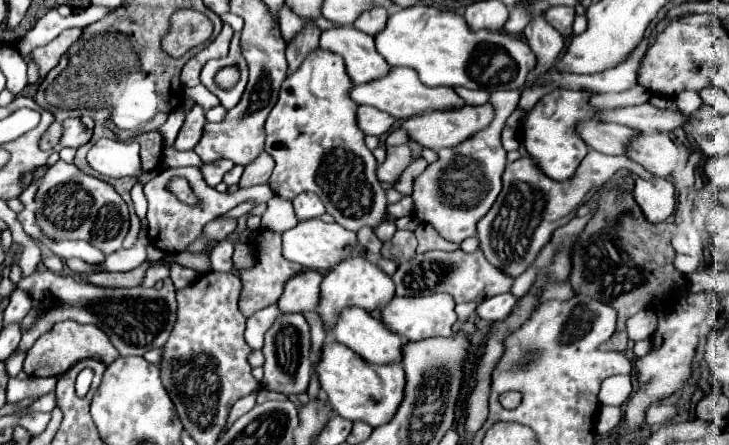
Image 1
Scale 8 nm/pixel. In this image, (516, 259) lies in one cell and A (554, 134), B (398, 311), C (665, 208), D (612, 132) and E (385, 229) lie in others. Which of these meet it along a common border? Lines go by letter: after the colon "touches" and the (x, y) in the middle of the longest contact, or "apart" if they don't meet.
A: touches (554, 178)
B: apart
C: touches (644, 178)
D: touches (605, 153)
E: apart

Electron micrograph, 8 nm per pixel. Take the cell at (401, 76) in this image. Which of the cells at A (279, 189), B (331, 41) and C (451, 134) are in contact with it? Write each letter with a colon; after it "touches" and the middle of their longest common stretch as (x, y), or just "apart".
A: touches (351, 97)
B: touches (375, 79)
C: touches (432, 111)

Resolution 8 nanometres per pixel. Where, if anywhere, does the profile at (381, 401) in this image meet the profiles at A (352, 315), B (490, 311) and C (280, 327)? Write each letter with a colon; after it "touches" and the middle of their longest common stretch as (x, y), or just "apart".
A: touches (359, 354)
B: apart
C: touches (312, 365)

